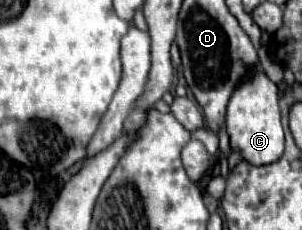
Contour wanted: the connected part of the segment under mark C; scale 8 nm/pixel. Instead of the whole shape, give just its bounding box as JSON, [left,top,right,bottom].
[227,71,283,165]

